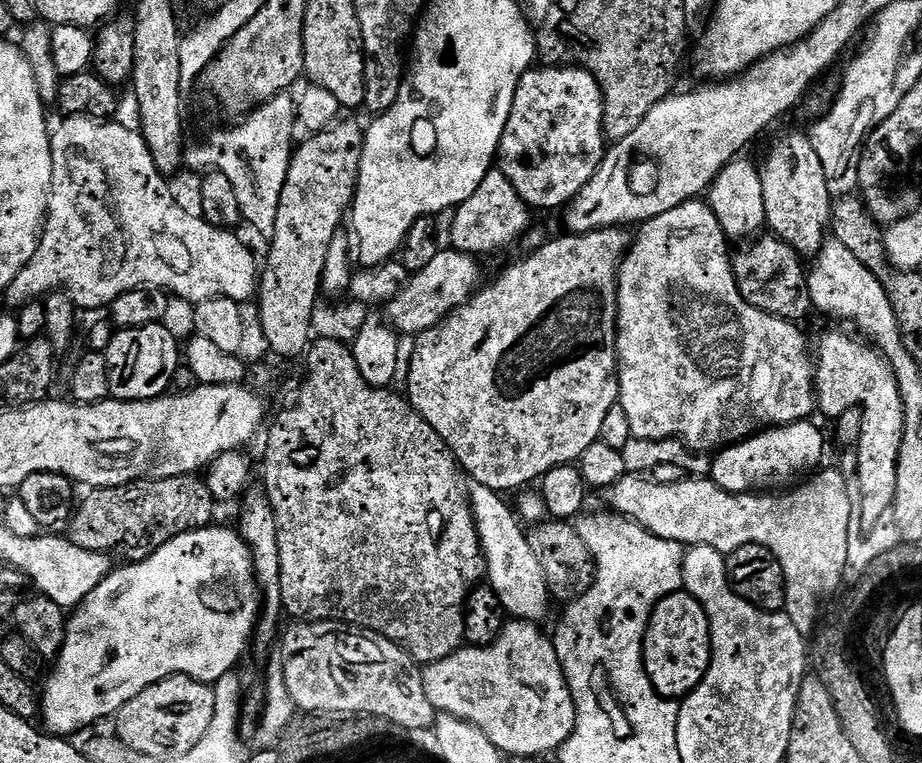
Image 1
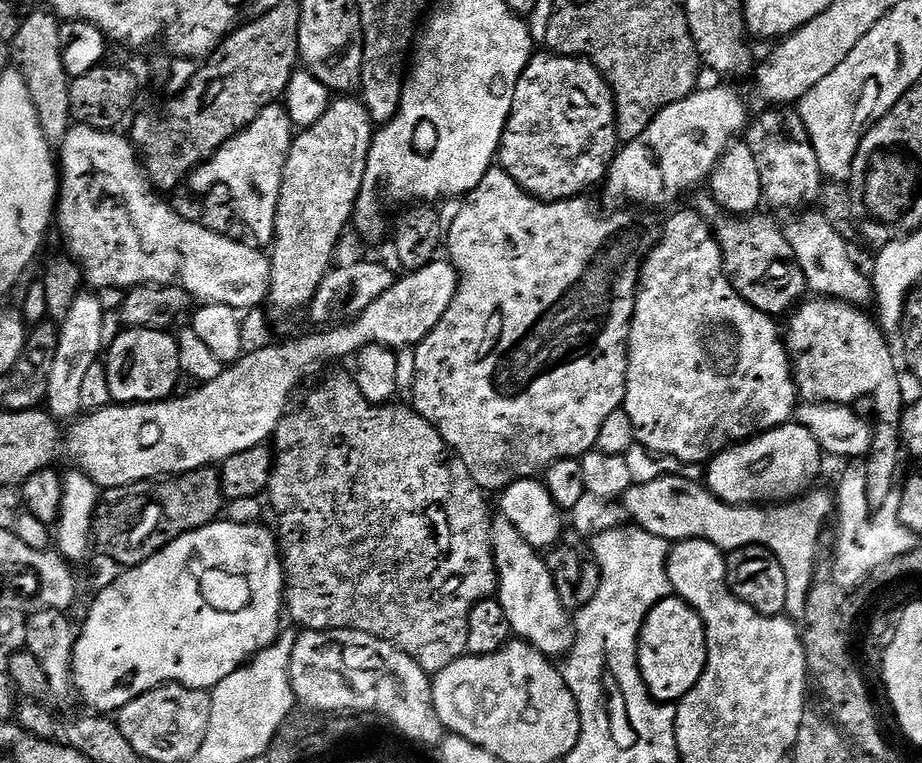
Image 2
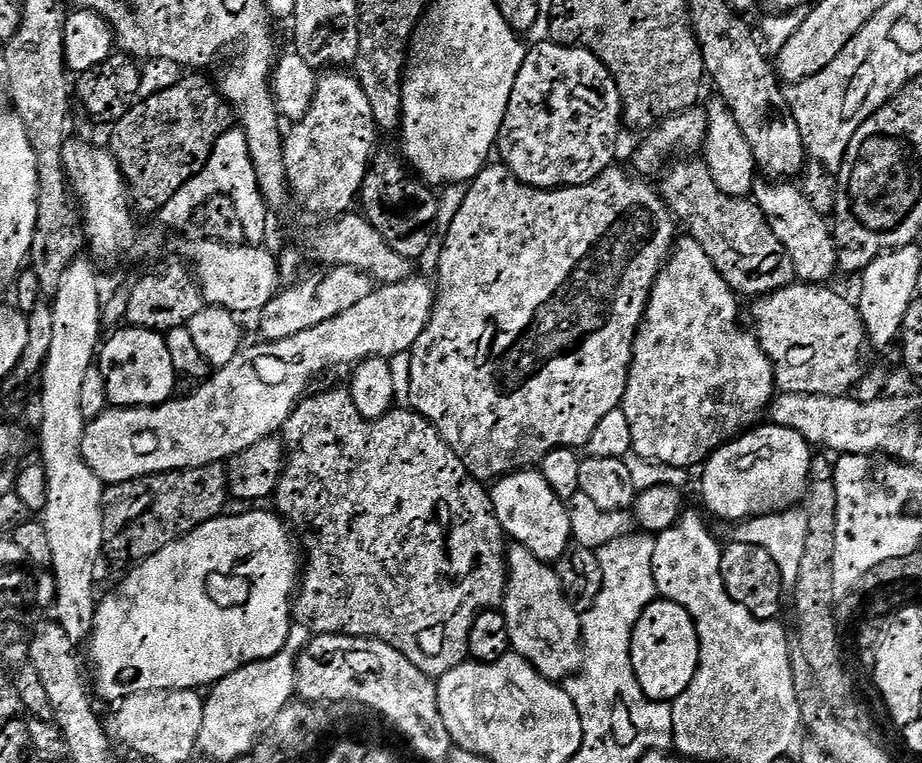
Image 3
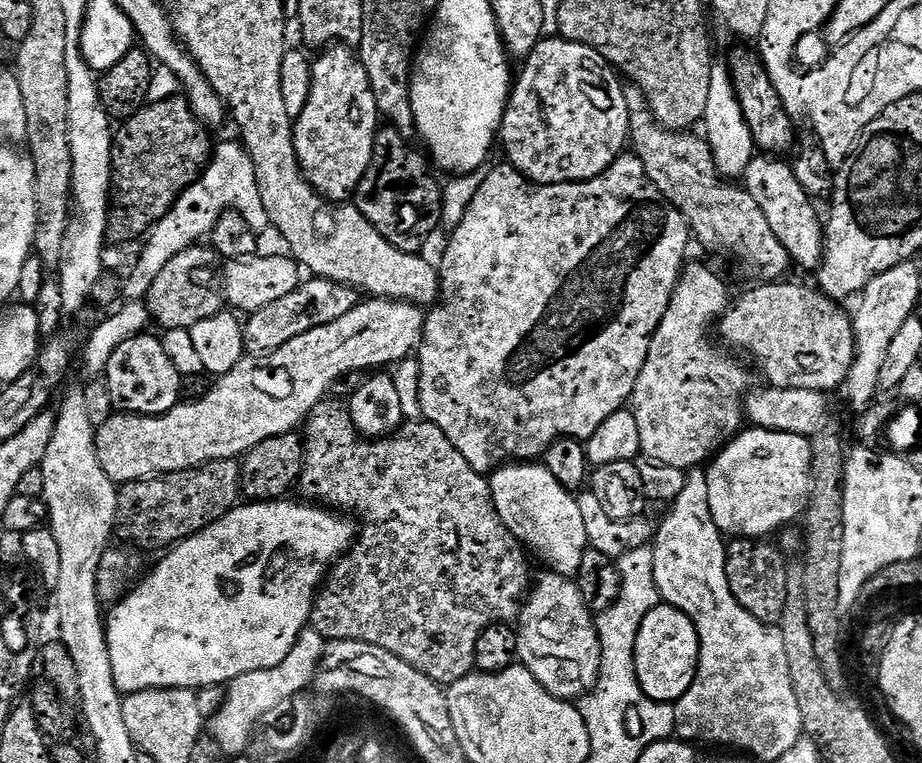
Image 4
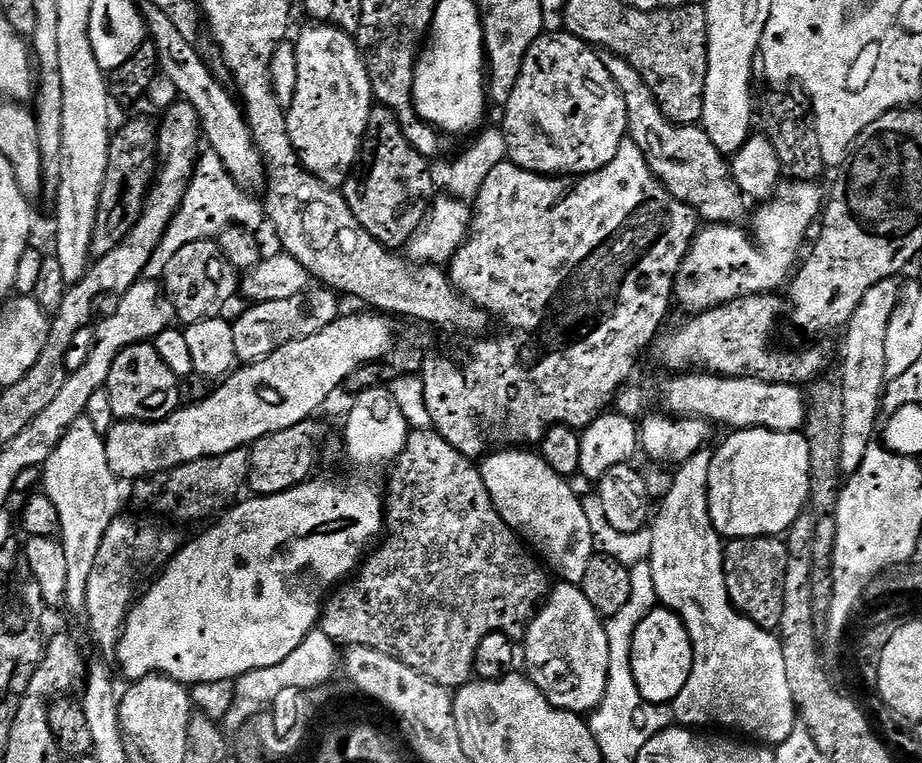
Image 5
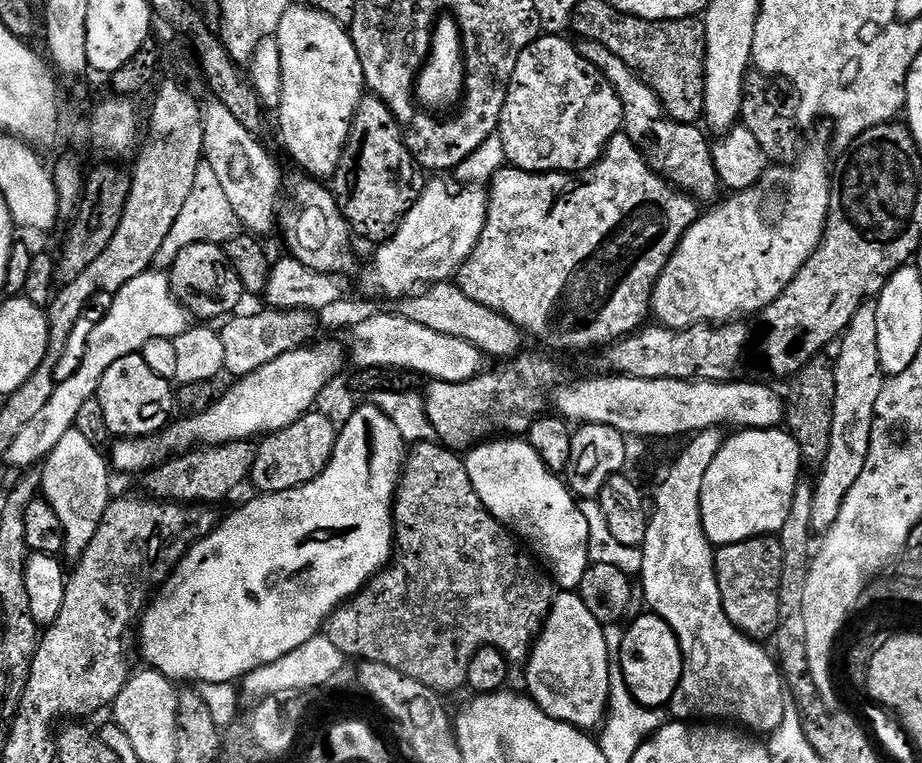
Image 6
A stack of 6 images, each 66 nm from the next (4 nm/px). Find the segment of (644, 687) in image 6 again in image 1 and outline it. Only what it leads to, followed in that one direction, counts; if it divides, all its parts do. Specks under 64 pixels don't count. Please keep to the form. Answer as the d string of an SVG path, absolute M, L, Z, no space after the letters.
M681 590L662 597L644 635L644 669L654 690L665 698L683 698L702 682L712 657L708 616L693 596Z

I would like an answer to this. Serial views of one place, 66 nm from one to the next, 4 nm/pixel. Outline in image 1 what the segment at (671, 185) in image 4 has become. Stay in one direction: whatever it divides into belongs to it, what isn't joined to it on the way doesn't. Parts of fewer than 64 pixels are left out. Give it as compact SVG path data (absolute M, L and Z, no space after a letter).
M771 234L765 236L765 240L760 238L749 243L745 252L735 253L732 273L736 276L738 290L742 298L750 302L750 306L779 320L801 322L814 312L808 289L808 274L805 265L800 265L802 257L785 240Z

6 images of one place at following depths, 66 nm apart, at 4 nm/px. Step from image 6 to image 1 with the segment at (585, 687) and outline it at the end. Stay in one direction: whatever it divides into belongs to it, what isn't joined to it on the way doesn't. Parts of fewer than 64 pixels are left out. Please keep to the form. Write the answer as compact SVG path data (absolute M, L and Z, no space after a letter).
M473 483L468 489L468 499L472 502L472 513L476 519L476 529L480 548L484 551L484 566L487 583L496 591L509 617L529 622L540 622L548 612L550 593L546 574L538 562L538 554L528 541L528 532L522 527L513 505L508 505L503 495L486 486Z

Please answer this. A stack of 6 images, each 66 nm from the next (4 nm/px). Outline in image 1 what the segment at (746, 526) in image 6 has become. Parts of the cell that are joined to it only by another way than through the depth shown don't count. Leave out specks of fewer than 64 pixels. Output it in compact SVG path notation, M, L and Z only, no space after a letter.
M800 421L794 424L781 425L757 432L755 436L749 436L747 440L741 440L738 444L729 444L727 448L717 451L712 462L710 479L722 490L727 492L751 493L753 490L768 490L771 484L786 482L804 472L809 473L819 467L820 460L824 456L824 436L819 428L812 424L813 421Z

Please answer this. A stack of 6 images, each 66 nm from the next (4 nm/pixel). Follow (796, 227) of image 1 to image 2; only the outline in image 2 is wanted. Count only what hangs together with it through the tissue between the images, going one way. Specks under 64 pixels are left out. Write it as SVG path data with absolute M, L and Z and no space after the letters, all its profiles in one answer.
M772 106L753 119L746 129L746 143L758 162L763 199L772 208L804 210L815 205L822 195L826 177L820 171L816 151L808 137L799 111L788 106Z

